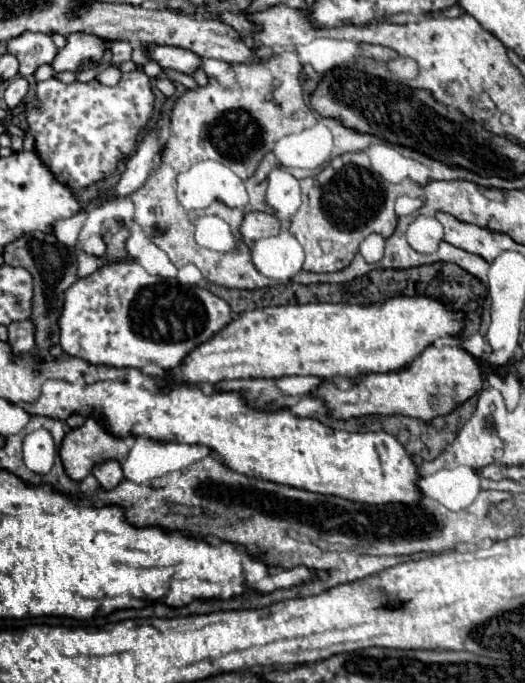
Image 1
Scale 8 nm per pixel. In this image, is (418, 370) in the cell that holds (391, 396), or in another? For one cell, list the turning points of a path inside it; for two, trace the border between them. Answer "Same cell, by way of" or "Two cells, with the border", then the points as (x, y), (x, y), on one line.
Same cell, by way of (411, 389)

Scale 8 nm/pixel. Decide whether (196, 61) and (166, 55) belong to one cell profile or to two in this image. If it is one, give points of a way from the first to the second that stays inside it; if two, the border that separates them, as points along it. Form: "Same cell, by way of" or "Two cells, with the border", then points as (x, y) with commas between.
Same cell, by way of (181, 60)

